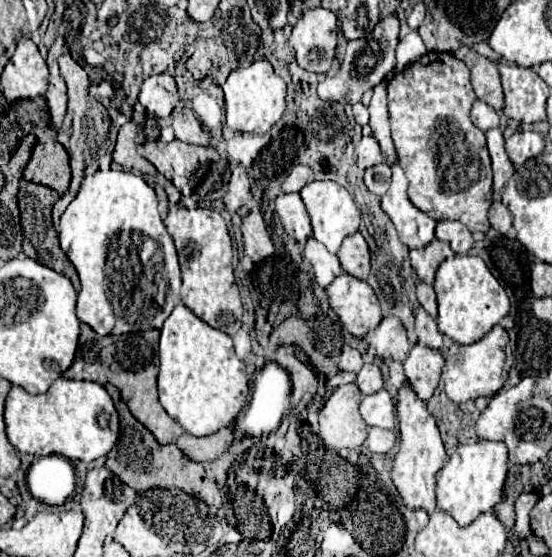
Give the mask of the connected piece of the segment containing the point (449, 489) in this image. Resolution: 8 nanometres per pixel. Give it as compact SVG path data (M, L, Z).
M473 400L458 405L462 411L462 433L452 443L452 449L444 443L447 460L436 473L436 507L450 513L458 525L470 525L480 513L490 511L500 499L508 471L508 449L500 441L480 439L475 434L474 425L481 412Z

